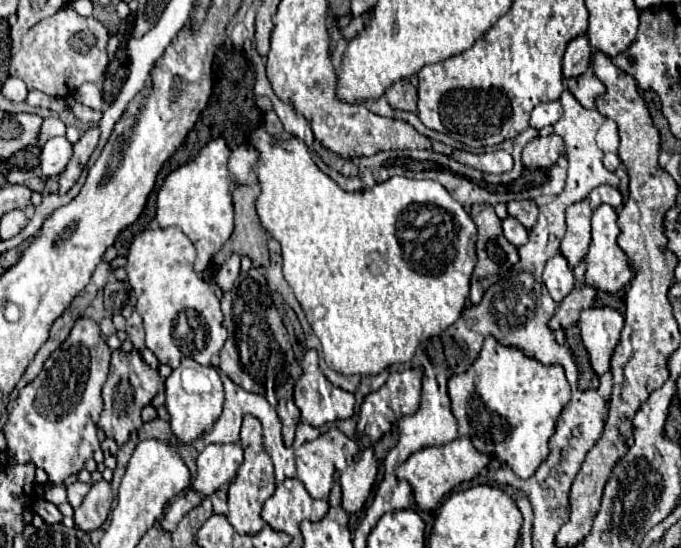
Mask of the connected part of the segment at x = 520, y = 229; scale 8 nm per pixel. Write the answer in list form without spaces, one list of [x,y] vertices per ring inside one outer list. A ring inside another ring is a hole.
[[[505,218],[503,220],[503,236],[513,244],[513,246],[523,246],[523,244],[527,244],[527,236],[529,236],[529,232],[525,230],[525,226],[521,224],[521,222],[517,222],[515,218]]]

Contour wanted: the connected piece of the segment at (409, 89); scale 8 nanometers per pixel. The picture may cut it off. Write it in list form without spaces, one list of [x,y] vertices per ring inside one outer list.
[[[403,80],[393,84],[387,90],[387,102],[393,110],[407,110],[407,112],[417,112],[417,90],[411,82]]]

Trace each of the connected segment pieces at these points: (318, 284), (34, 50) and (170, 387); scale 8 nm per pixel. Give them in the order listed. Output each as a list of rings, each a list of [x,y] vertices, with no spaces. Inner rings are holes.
[[[257,128],[251,136],[251,146],[259,152],[257,162],[253,164],[253,172],[257,174],[257,180],[261,184],[261,194],[257,198],[257,214],[261,218],[263,228],[281,244],[283,254],[283,276],[289,282],[289,286],[295,292],[295,298],[299,300],[301,308],[305,310],[305,316],[309,324],[313,326],[317,338],[323,344],[323,358],[325,362],[341,372],[341,374],[379,374],[391,364],[409,362],[417,350],[417,346],[431,336],[439,336],[445,328],[449,328],[463,312],[465,300],[469,296],[469,278],[475,268],[477,256],[475,256],[475,240],[477,240],[477,226],[473,224],[471,216],[465,212],[465,208],[451,198],[451,194],[435,180],[413,180],[405,176],[393,176],[387,182],[375,184],[369,190],[361,192],[345,192],[341,190],[327,174],[323,174],[317,164],[311,160],[311,154],[305,146],[305,142],[297,136],[291,136],[289,140],[275,142],[273,136],[265,128]],[[441,240],[451,240],[451,246],[455,250],[453,260],[449,260],[443,270],[435,272],[435,268],[441,268]]]
[[[71,6],[35,24],[25,36],[21,50],[9,62],[9,74],[21,78],[29,90],[39,90],[49,96],[69,96],[83,82],[103,82],[103,72],[109,64],[105,46],[109,34],[95,18],[79,16]]]
[[[183,358],[181,366],[165,380],[165,408],[169,412],[169,430],[181,444],[193,444],[207,430],[211,430],[221,416],[224,404],[224,388],[213,366],[201,366],[191,358]]]

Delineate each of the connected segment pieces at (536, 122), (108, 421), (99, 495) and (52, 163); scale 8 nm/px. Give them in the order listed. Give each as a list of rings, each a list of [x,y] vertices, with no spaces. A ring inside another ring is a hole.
[[[545,102],[535,106],[535,110],[531,112],[531,128],[541,130],[545,126],[553,126],[559,118],[563,116],[563,108],[561,102]]]
[[[113,350],[111,354],[111,368],[107,382],[103,386],[103,400],[105,408],[99,418],[99,428],[105,432],[107,438],[113,438],[117,444],[125,444],[129,440],[129,434],[137,428],[141,428],[141,408],[151,404],[153,396],[159,392],[163,386],[163,380],[159,378],[157,370],[149,368],[137,350],[125,354],[123,350]],[[115,398],[115,400],[113,400]]]
[[[99,480],[95,484],[91,484],[89,494],[85,496],[83,504],[79,508],[75,508],[75,524],[77,528],[81,528],[83,532],[91,532],[95,528],[99,528],[111,510],[111,502],[113,502],[113,492],[109,482]]]
[[[65,136],[51,138],[41,148],[41,172],[45,178],[57,178],[73,156],[73,146]]]

